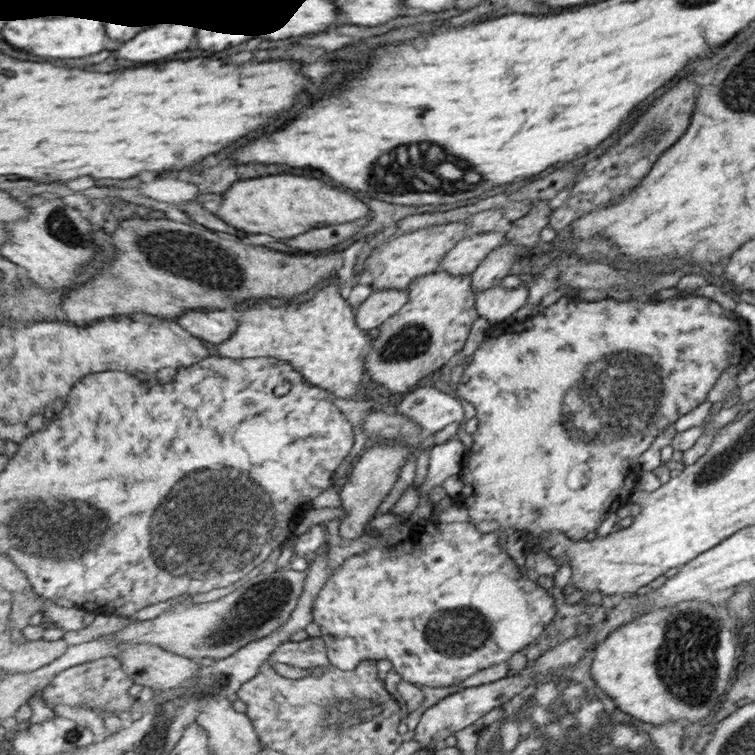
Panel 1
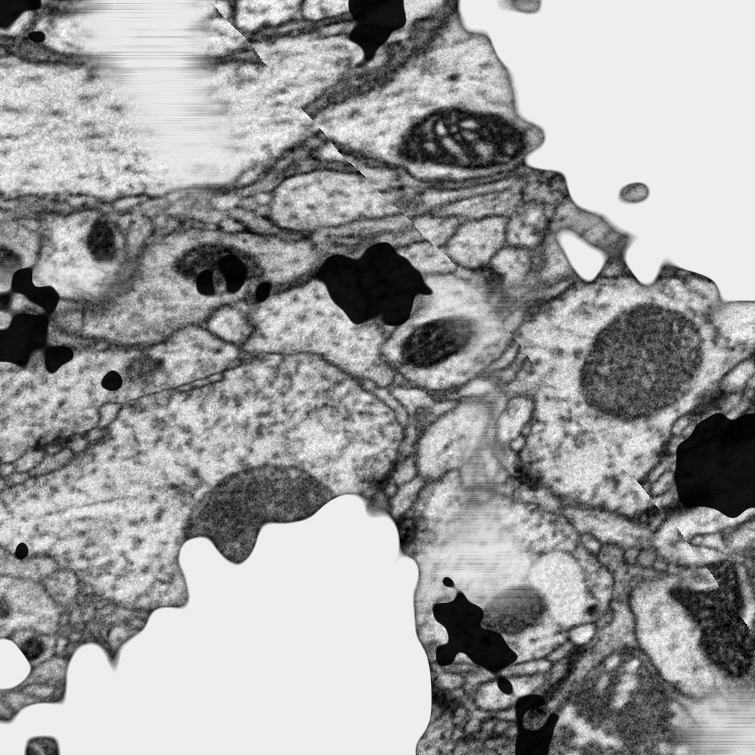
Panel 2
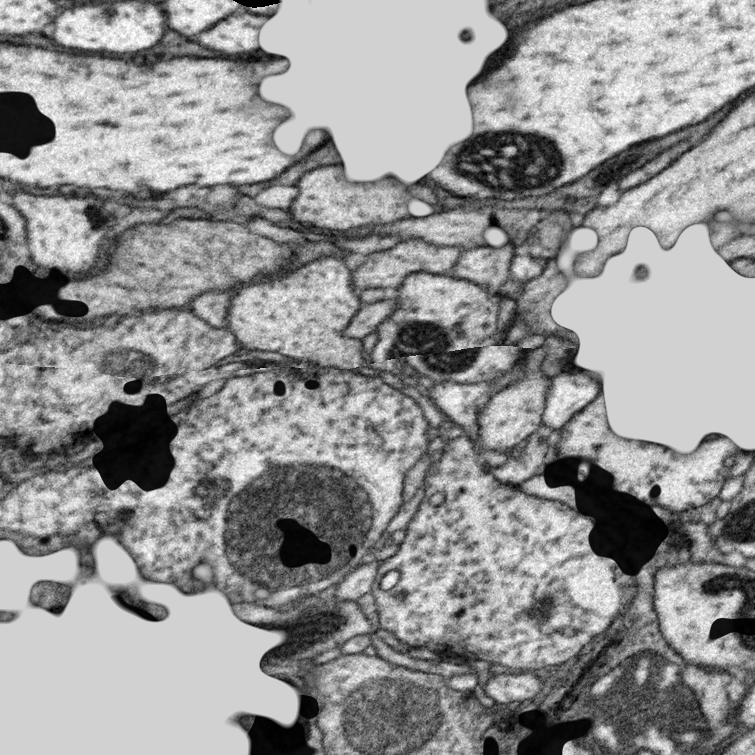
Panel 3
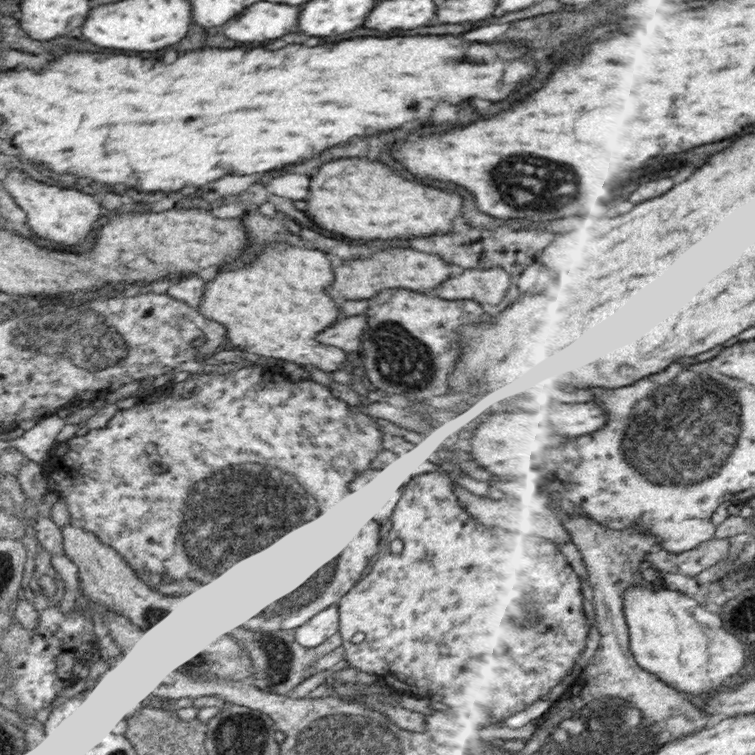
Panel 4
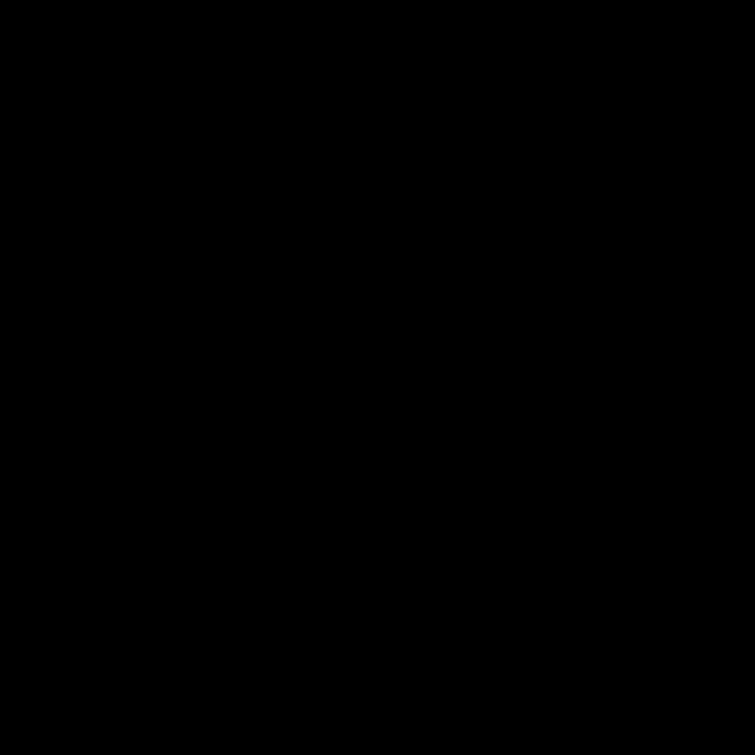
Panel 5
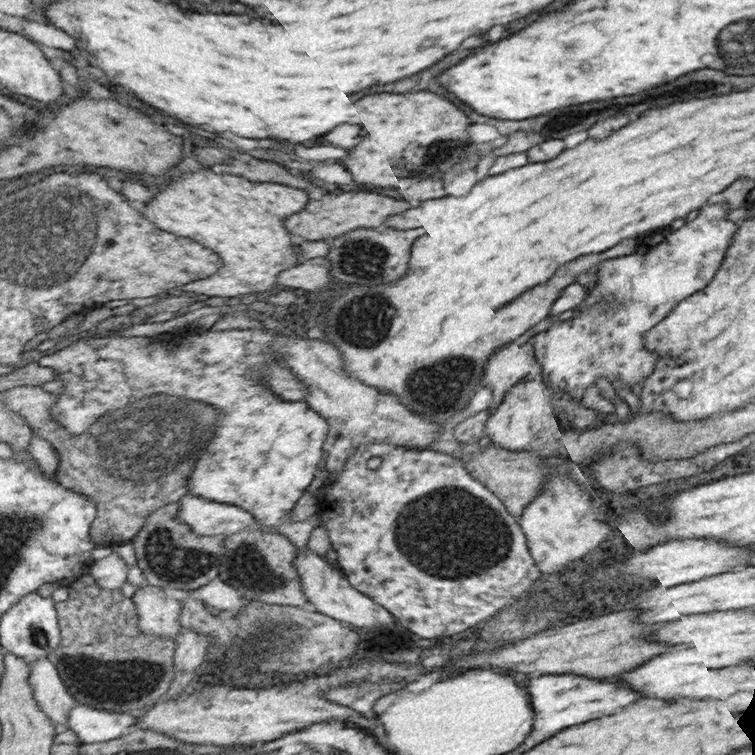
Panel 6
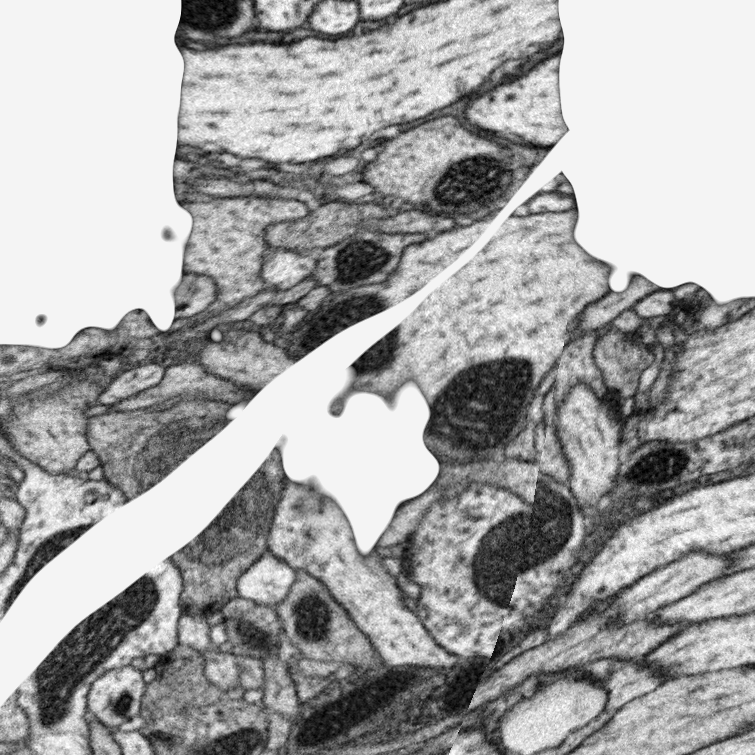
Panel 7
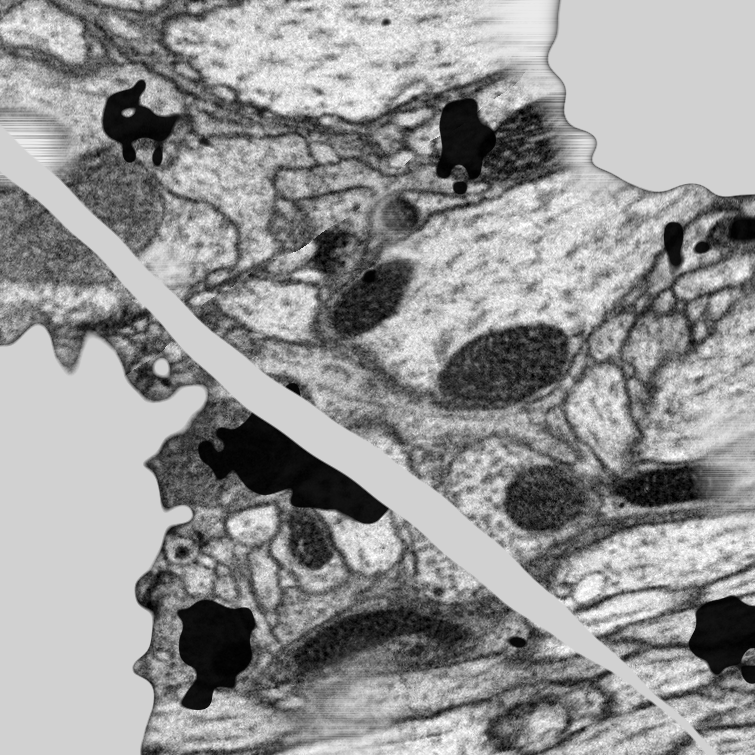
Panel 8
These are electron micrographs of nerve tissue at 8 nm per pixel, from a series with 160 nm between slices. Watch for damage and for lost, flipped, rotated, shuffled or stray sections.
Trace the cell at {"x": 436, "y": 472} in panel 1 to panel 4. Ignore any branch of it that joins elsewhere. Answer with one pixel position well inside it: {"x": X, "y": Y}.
{"x": 571, "y": 419}

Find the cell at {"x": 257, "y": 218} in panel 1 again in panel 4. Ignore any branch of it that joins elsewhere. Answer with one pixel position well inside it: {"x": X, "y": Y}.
{"x": 361, "y": 198}

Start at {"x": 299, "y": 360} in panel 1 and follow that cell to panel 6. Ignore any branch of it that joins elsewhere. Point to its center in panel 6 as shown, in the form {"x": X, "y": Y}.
{"x": 236, "y": 216}

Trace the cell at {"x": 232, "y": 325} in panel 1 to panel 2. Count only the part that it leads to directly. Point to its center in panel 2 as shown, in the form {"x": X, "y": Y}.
{"x": 233, "y": 327}

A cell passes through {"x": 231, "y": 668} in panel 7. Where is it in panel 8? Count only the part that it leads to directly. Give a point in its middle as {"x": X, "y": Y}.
{"x": 200, "y": 580}

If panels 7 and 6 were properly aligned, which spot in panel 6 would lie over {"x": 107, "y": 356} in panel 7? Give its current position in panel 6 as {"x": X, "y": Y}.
{"x": 71, "y": 307}

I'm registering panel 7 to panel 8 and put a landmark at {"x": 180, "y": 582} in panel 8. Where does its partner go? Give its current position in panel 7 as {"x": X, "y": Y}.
{"x": 189, "y": 655}

